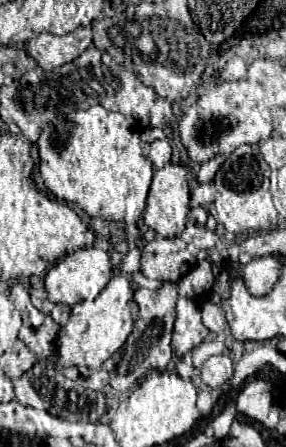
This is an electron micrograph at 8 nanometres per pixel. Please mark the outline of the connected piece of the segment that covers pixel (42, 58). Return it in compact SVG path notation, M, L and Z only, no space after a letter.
M77 28L71 34L55 36L41 32L27 42L29 56L45 70L51 72L71 60L77 60L79 54L91 44L91 28Z

